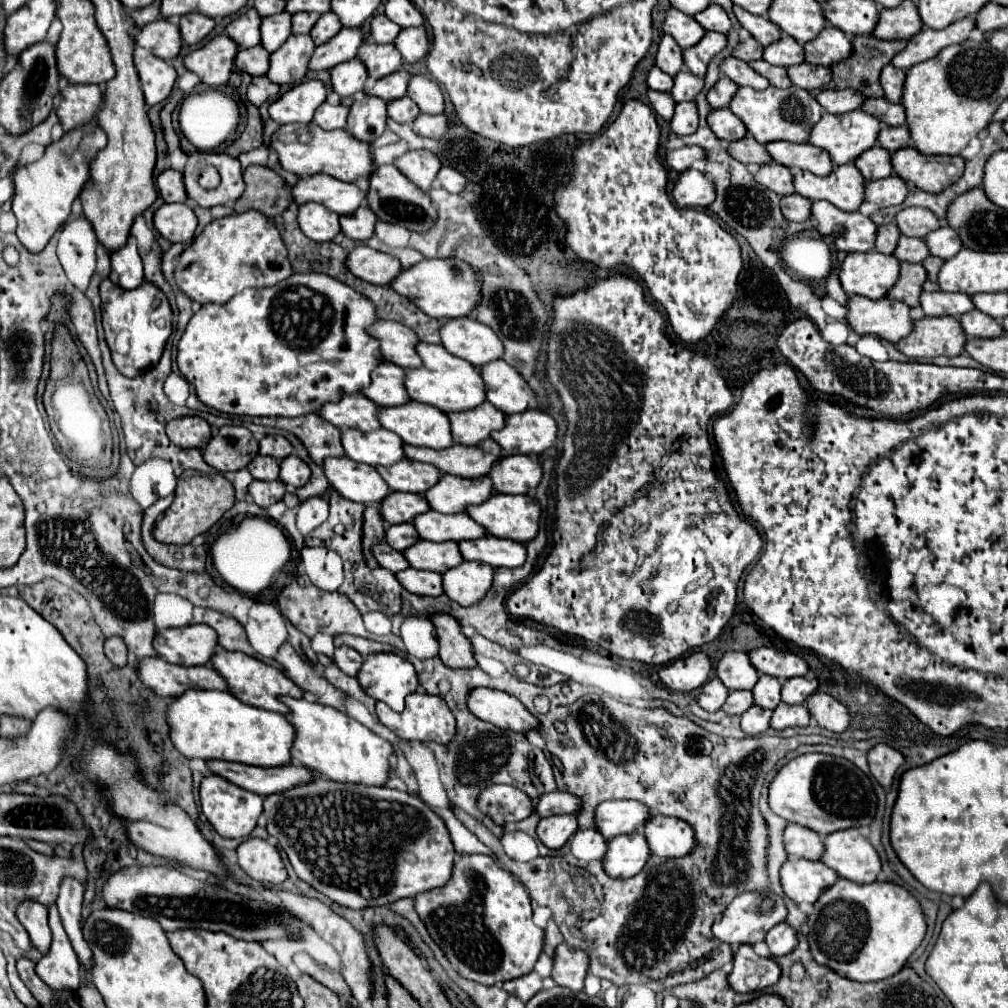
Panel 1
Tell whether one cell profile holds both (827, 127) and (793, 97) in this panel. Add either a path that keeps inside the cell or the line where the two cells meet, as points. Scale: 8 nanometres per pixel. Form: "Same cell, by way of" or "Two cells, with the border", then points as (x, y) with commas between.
Two cells, with the border (808, 142), (809, 133), (811, 132), (811, 129), (820, 121), (821, 115), (823, 113)

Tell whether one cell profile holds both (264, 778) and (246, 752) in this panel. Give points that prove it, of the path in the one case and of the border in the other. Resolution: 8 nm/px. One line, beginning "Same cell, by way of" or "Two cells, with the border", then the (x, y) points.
Two cells, with the border (207, 762), (208, 760), (223, 760), (244, 763), (245, 765), (268, 768), (282, 767), (283, 765), (289, 764), (291, 762)

